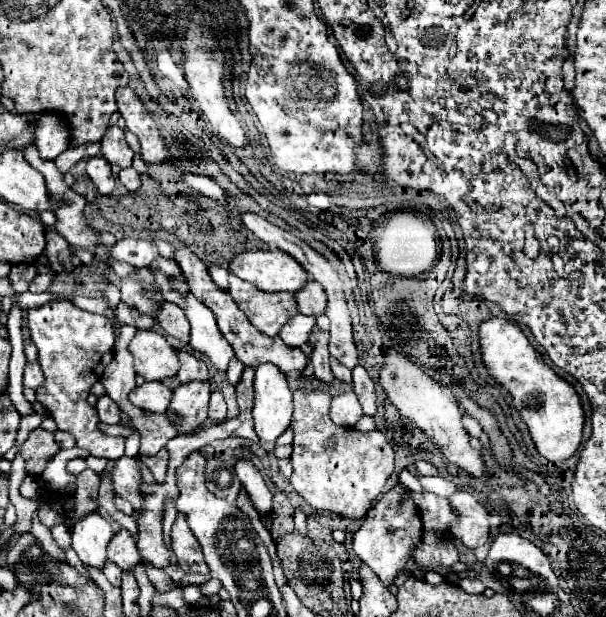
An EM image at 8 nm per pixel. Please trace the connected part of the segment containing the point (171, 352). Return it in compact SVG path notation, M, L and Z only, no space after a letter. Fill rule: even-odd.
M137 331L129 351L135 357L135 371L145 381L163 381L179 371L177 351L157 331Z

